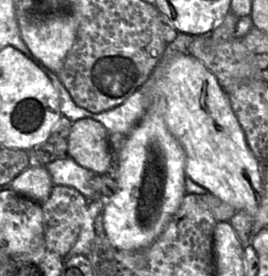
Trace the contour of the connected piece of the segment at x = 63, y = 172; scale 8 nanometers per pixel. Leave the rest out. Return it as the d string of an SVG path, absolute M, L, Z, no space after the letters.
M58 157L55 161L45 165L49 171L54 185L71 186L86 197L86 203L91 203L97 198L95 191L90 186L93 171L82 167L71 157Z

